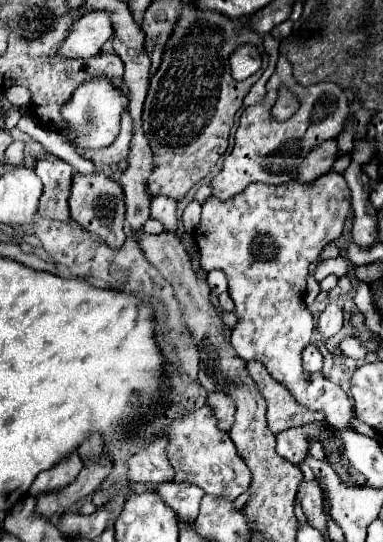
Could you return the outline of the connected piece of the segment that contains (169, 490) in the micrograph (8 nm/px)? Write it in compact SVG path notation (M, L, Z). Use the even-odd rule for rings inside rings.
M166 481L166 483L130 483L128 489L132 493L144 493L144 491L154 491L158 493L168 507L172 507L178 515L178 519L192 523L198 517L200 509L200 499L202 499L202 489L198 489L192 483L176 483L176 481Z

